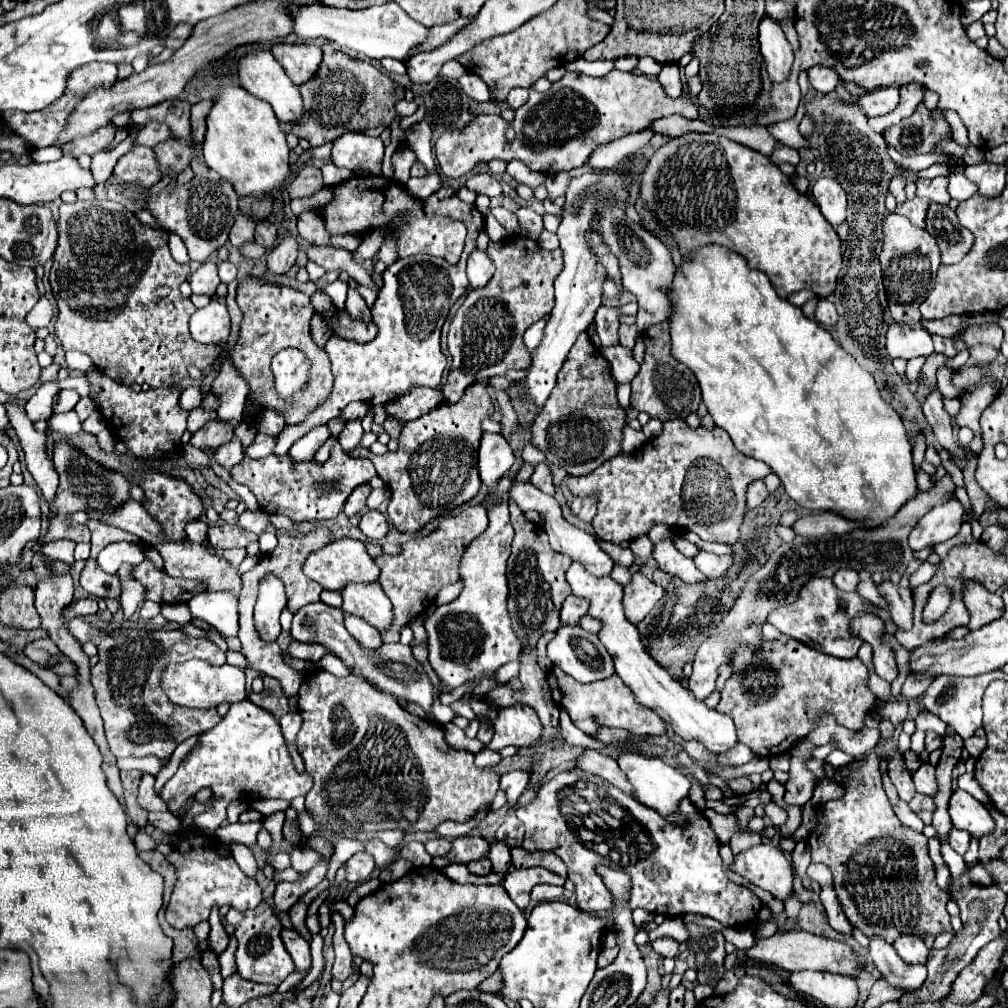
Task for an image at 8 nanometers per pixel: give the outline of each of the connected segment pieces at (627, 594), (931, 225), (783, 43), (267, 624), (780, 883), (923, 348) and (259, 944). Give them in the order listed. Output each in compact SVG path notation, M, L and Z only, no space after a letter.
M640 571L634 573L632 581L624 587L624 599L622 599L628 621L634 625L640 623L660 601L662 595L664 595L664 589L660 585L650 581Z
M932 203L926 217L926 231L936 239L942 263L958 263L970 251L974 235L960 225L956 213L948 205Z
M764 17L760 23L760 51L764 57L766 71L770 75L772 83L782 83L788 79L792 61L794 61L794 51L788 39L784 37L782 29L778 23L774 23L770 17Z
M266 577L260 583L258 601L254 607L254 625L264 643L272 643L280 635L280 613L284 607L286 595L282 581L276 577Z
M770 843L742 851L734 859L732 871L746 877L760 889L770 891L774 899L786 901L794 895L792 865L780 847L774 847Z
M892 325L886 333L886 351L890 359L912 359L920 355L930 355L934 351L934 345L930 333L920 327Z
M262 901L254 909L246 911L236 911L230 909L226 915L228 923L236 927L236 939L238 939L238 951L236 951L236 965L238 973L254 983L274 983L280 985L292 971L294 971L294 961L286 953L286 947L282 943L280 931L282 923L274 911L274 907L266 901Z

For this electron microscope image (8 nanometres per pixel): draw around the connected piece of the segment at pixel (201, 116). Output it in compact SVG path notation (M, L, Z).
M202 99L200 103L192 105L192 135L194 135L194 143L200 145L204 141L206 135L206 113L210 113L210 105L214 105L214 99Z

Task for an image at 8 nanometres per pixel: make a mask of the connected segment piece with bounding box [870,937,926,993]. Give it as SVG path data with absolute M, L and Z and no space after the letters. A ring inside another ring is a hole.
M882 937L870 939L870 957L876 965L876 969L894 985L896 989L902 989L904 993L918 989L926 979L926 967L924 965L908 965L904 963L896 949L888 945Z

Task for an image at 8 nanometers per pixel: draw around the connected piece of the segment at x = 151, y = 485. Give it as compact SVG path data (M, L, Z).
M134 471L138 485L144 489L146 499L144 499L144 507L148 509L148 513L152 513L160 525L164 527L164 533L168 539L180 539L184 537L184 527L188 521L198 519L202 515L202 501L196 497L196 493L188 487L188 483L184 483L182 479L174 479L174 477L166 477L160 471Z

